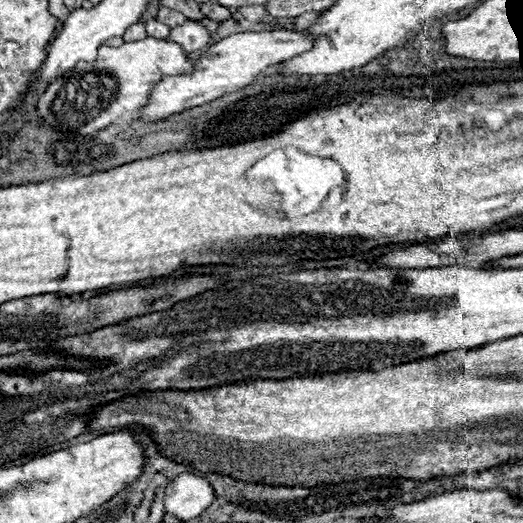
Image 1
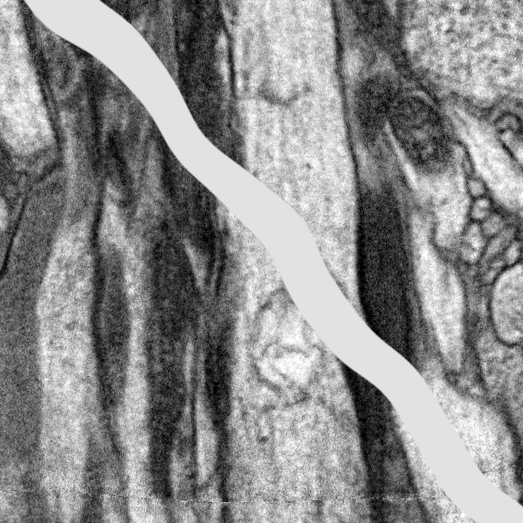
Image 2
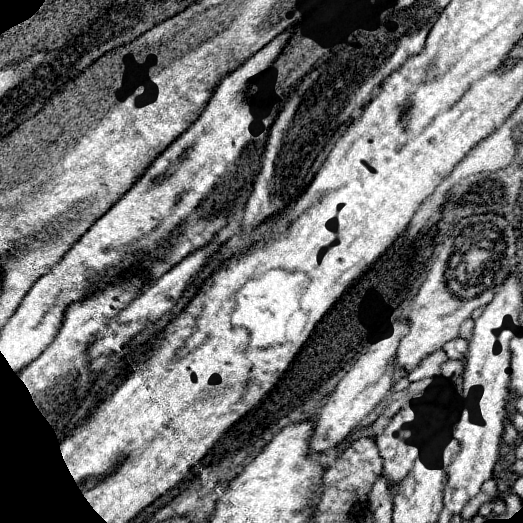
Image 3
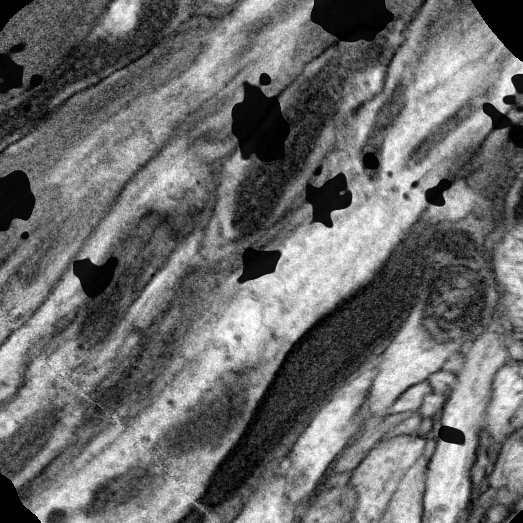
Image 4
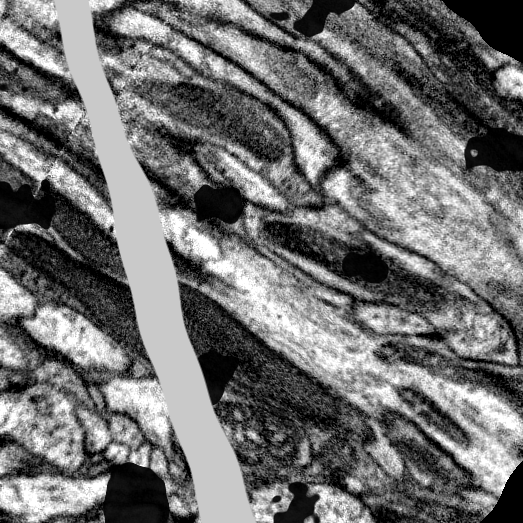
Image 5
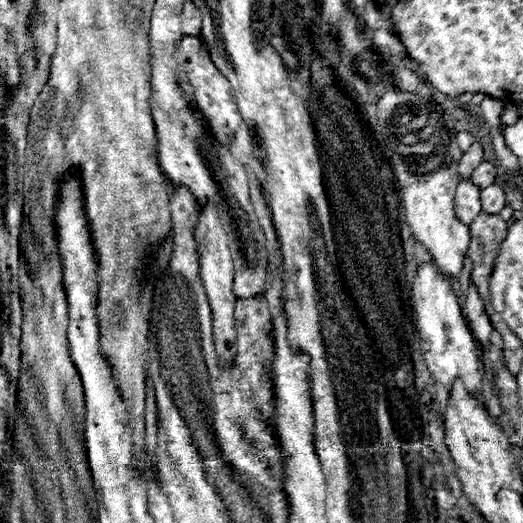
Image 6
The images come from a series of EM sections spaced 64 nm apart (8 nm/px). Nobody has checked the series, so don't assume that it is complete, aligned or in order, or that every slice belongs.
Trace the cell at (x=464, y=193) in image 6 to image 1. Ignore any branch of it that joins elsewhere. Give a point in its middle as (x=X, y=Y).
(x=192, y=36)

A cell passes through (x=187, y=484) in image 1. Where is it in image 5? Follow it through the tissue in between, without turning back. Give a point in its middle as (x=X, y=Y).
(x=512, y=82)

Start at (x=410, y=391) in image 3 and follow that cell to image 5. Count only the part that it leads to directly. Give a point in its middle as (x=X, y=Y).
(x=60, y=375)

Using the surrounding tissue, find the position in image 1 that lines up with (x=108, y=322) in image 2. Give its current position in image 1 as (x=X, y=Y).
(x=277, y=362)

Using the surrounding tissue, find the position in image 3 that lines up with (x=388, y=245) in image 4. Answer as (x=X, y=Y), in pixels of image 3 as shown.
(x=415, y=199)

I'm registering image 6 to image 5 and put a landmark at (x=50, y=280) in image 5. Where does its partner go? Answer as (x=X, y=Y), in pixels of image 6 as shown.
(x=417, y=384)

